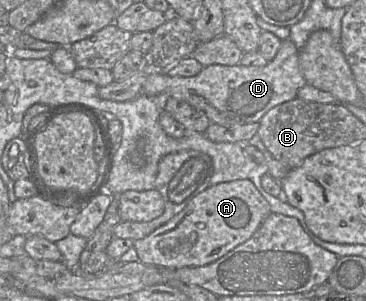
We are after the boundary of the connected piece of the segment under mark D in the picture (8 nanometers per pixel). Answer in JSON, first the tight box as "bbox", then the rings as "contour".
{"bbox":[141,38,307,127],"contour":[[[289,38],[281,40],[280,48],[275,58],[264,66],[234,66],[213,64],[203,69],[192,77],[172,77],[165,72],[150,72],[142,88],[141,94],[154,97],[167,95],[186,101],[202,109],[211,123],[229,127],[239,124],[259,123],[261,118],[273,107],[297,97],[298,90],[307,83],[300,70],[298,49]]]}

